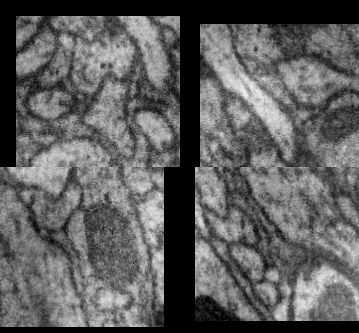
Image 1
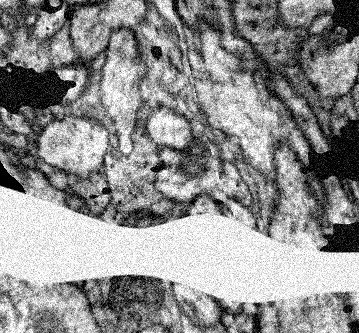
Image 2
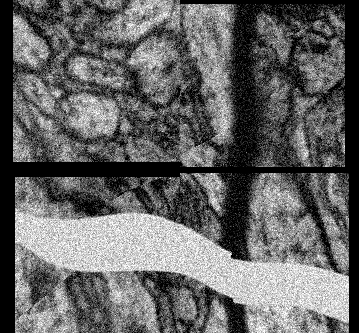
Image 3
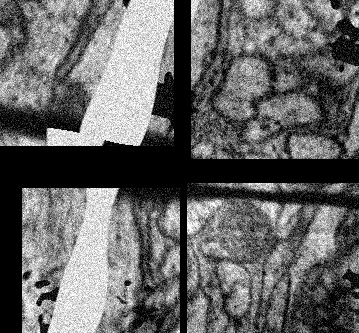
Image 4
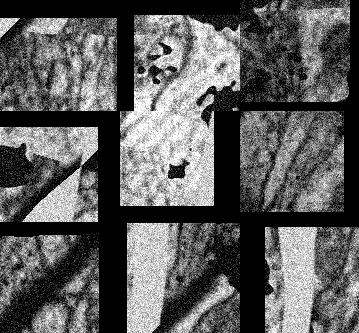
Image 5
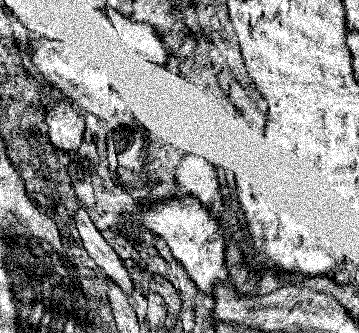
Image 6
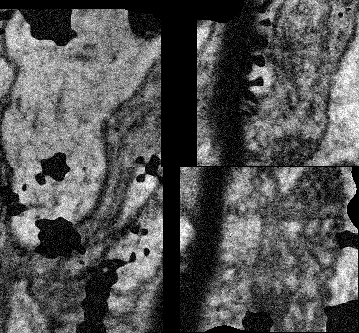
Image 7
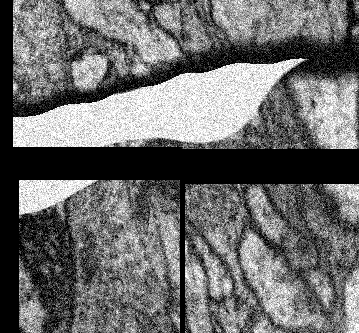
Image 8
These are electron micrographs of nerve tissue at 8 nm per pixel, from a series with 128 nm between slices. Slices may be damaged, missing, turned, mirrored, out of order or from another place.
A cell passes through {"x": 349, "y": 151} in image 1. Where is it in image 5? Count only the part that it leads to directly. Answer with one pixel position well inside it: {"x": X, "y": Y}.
{"x": 138, "y": 103}

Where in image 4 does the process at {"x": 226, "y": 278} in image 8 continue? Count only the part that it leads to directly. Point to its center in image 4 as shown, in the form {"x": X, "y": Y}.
{"x": 231, "y": 271}

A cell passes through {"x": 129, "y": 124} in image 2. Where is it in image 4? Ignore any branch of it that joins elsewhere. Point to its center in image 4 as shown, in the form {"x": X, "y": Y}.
{"x": 246, "y": 79}

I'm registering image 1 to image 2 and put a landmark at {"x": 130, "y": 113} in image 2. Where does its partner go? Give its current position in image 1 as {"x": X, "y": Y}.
{"x": 135, "y": 122}

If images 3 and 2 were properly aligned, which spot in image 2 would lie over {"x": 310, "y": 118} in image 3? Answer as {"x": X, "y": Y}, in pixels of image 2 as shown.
{"x": 338, "y": 106}

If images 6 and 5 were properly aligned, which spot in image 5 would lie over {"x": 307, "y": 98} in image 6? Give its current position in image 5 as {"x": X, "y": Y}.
{"x": 171, "y": 125}

